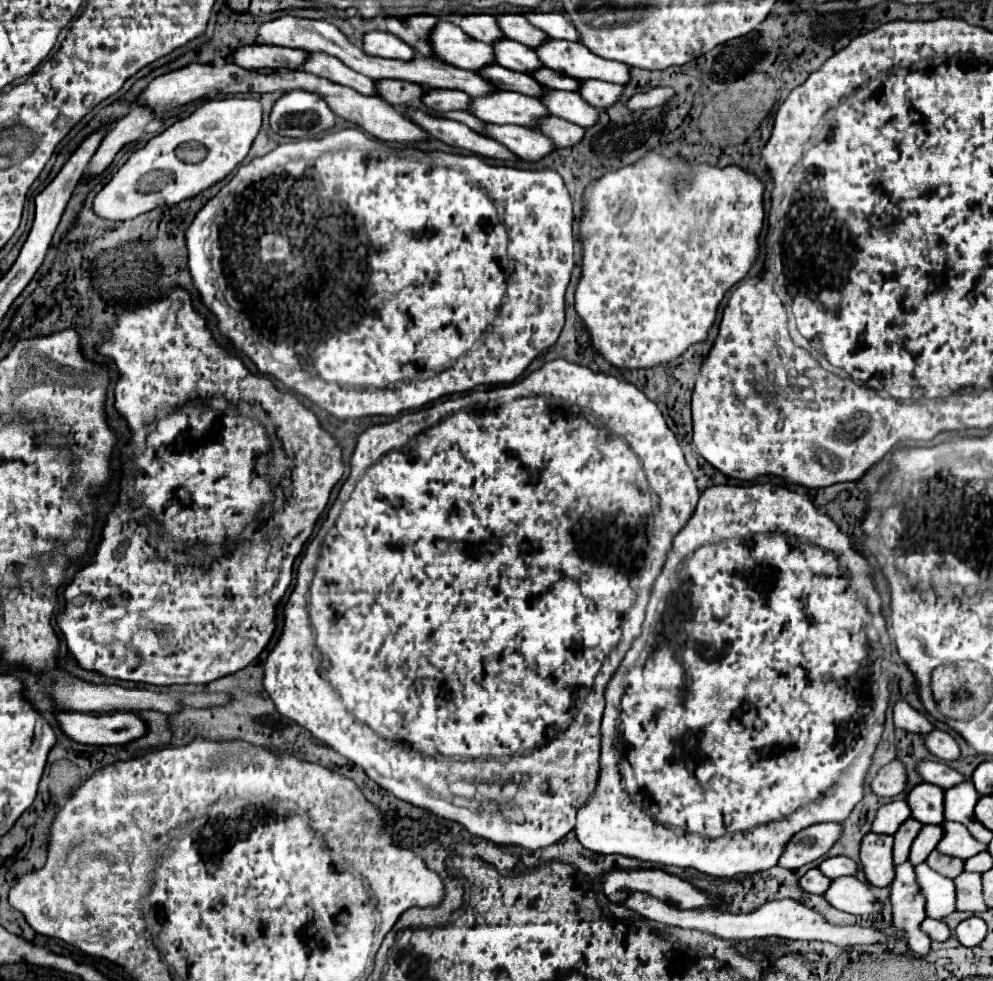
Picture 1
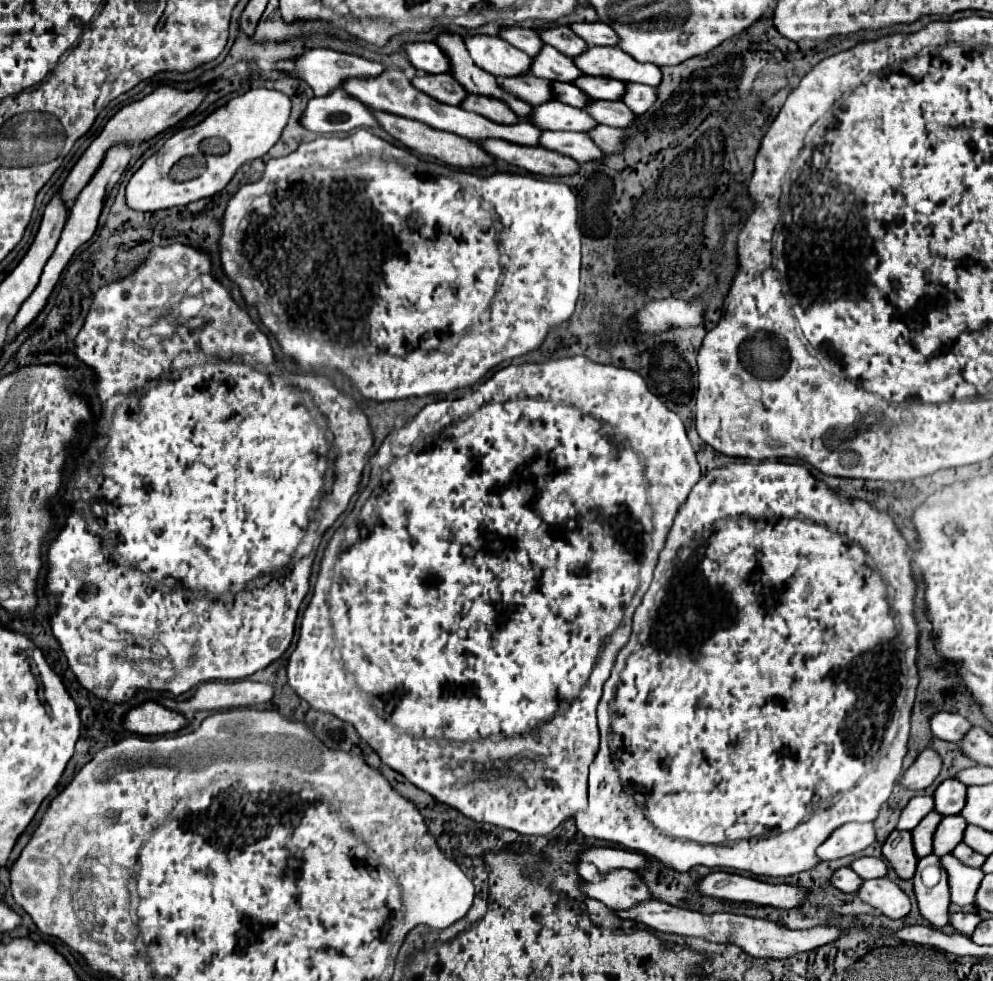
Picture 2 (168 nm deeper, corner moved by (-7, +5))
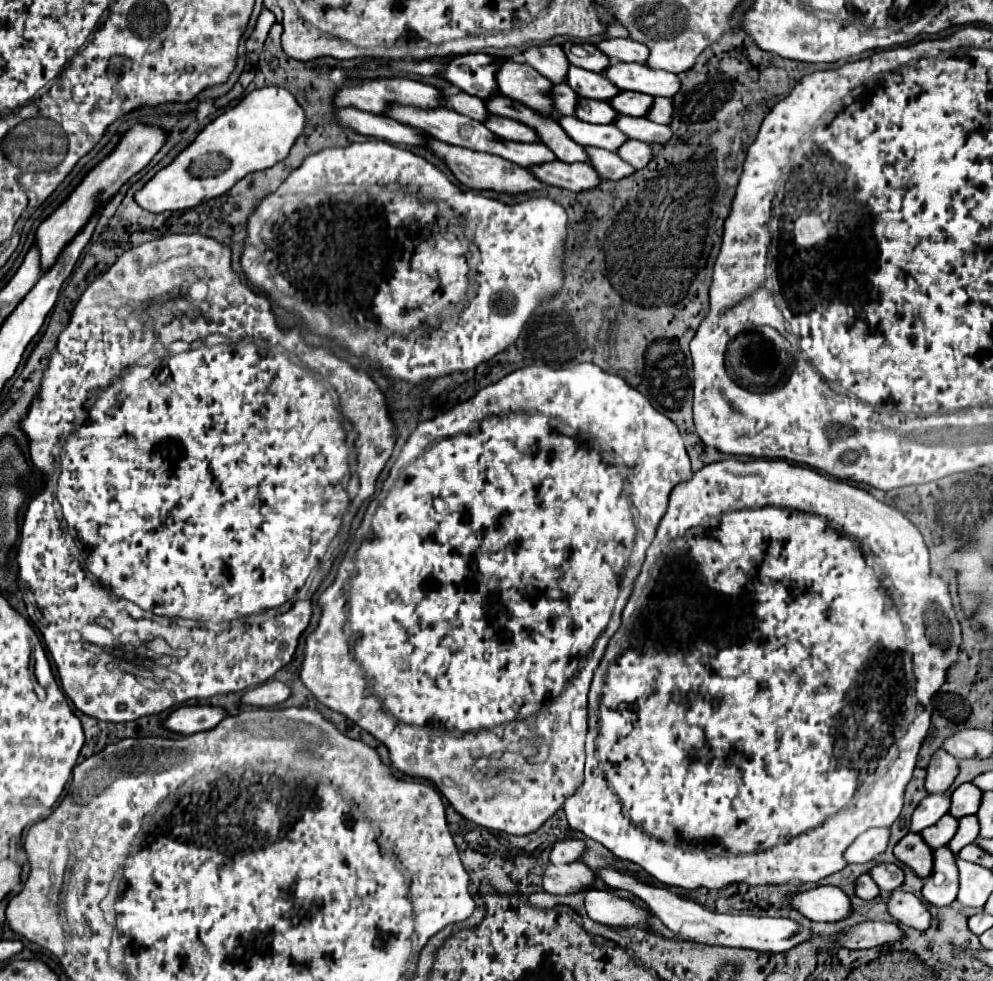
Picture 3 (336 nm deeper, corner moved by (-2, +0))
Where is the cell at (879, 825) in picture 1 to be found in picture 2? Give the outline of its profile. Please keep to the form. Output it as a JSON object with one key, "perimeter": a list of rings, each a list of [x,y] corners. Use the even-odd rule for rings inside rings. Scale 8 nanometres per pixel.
{"perimeter":[[[914,797],[906,809],[902,811],[900,815],[900,821],[898,821],[898,829],[908,829],[912,831],[930,811],[934,811],[934,797]]]}

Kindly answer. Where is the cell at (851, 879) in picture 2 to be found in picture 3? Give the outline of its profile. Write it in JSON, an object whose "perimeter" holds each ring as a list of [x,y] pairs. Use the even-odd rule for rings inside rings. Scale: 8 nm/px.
{"perimeter":[[[861,874],[861,876],[857,878],[857,882],[855,882],[855,894],[861,896],[861,900],[871,900],[871,898],[875,898],[875,896],[879,894],[879,888],[877,888],[877,884],[871,880],[869,874]]]}

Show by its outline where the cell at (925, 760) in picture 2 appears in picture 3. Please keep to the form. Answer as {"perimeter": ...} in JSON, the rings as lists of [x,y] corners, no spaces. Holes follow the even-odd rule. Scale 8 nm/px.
{"perimeter":[[[937,750],[927,766],[925,776],[925,790],[929,794],[933,792],[945,792],[957,776],[957,758],[947,754],[945,750]]]}

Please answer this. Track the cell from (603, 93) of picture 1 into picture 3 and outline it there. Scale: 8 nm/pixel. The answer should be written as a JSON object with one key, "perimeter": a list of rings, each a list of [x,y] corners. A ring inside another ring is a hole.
{"perimeter":[[[655,98],[655,104],[649,110],[649,120],[667,124],[671,120],[671,100],[669,98]]]}

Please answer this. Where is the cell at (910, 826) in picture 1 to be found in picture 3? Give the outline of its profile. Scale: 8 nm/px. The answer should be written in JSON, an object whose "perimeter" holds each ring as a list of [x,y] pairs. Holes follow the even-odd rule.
{"perimeter":[[[945,814],[941,820],[937,820],[933,826],[925,828],[921,832],[921,836],[925,838],[925,844],[931,848],[931,850],[937,850],[937,846],[945,846],[953,834],[957,830],[957,820],[951,818],[949,814]]]}

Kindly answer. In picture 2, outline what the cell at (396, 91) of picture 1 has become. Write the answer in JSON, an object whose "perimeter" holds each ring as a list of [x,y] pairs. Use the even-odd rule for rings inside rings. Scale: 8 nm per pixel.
{"perimeter":[[[448,73],[420,75],[420,77],[412,79],[412,81],[418,85],[418,89],[422,89],[428,95],[432,95],[434,99],[442,99],[448,105],[458,105],[468,95],[468,91]]]}

